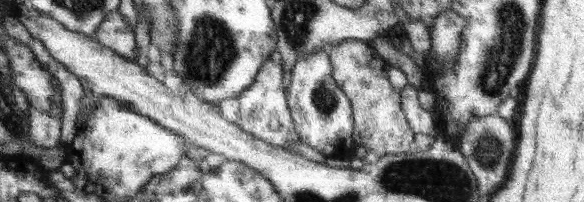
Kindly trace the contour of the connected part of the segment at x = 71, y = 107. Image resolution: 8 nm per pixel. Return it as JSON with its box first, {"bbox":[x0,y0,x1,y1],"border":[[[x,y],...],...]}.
{"bbox":[28,37,83,147],"border":[[[32,37],[28,46],[46,70],[59,81],[60,89],[63,91],[64,113],[61,142],[68,147],[73,143],[75,134],[80,128],[76,120],[80,111],[80,99],[83,95],[82,83],[62,63],[52,58],[42,41]]]}

